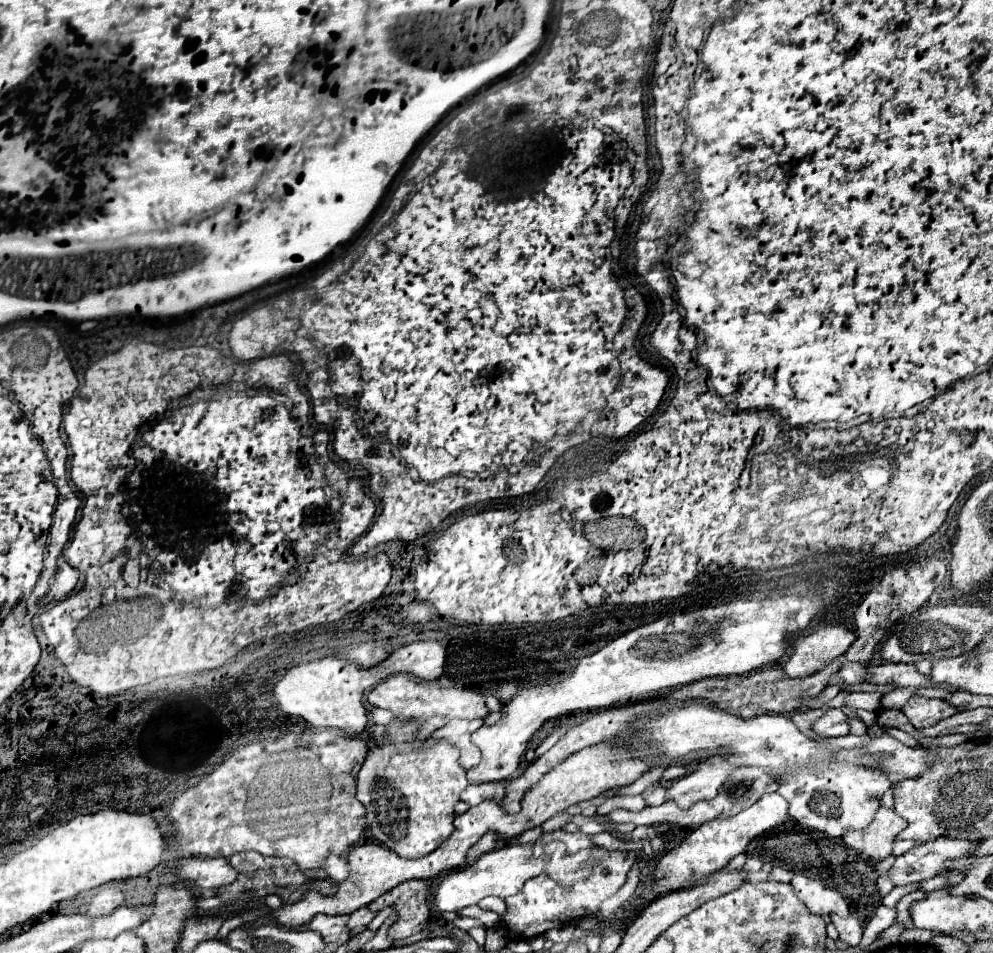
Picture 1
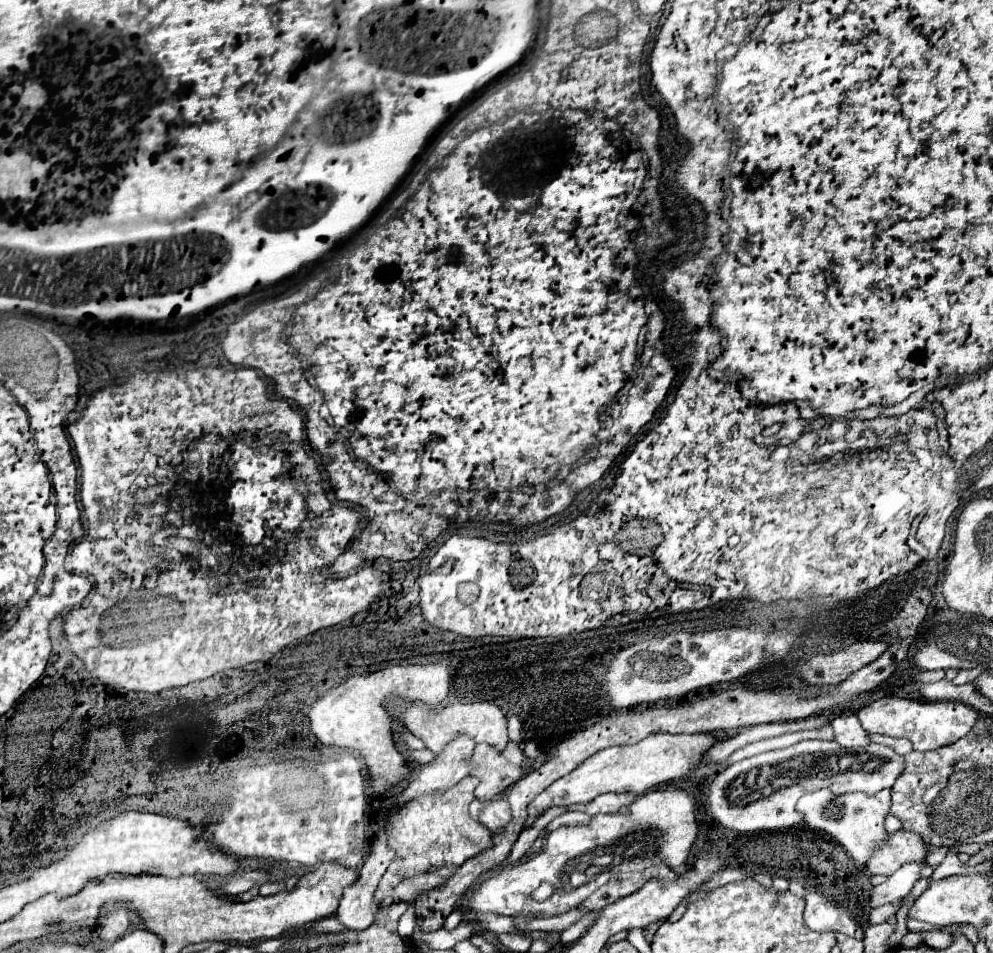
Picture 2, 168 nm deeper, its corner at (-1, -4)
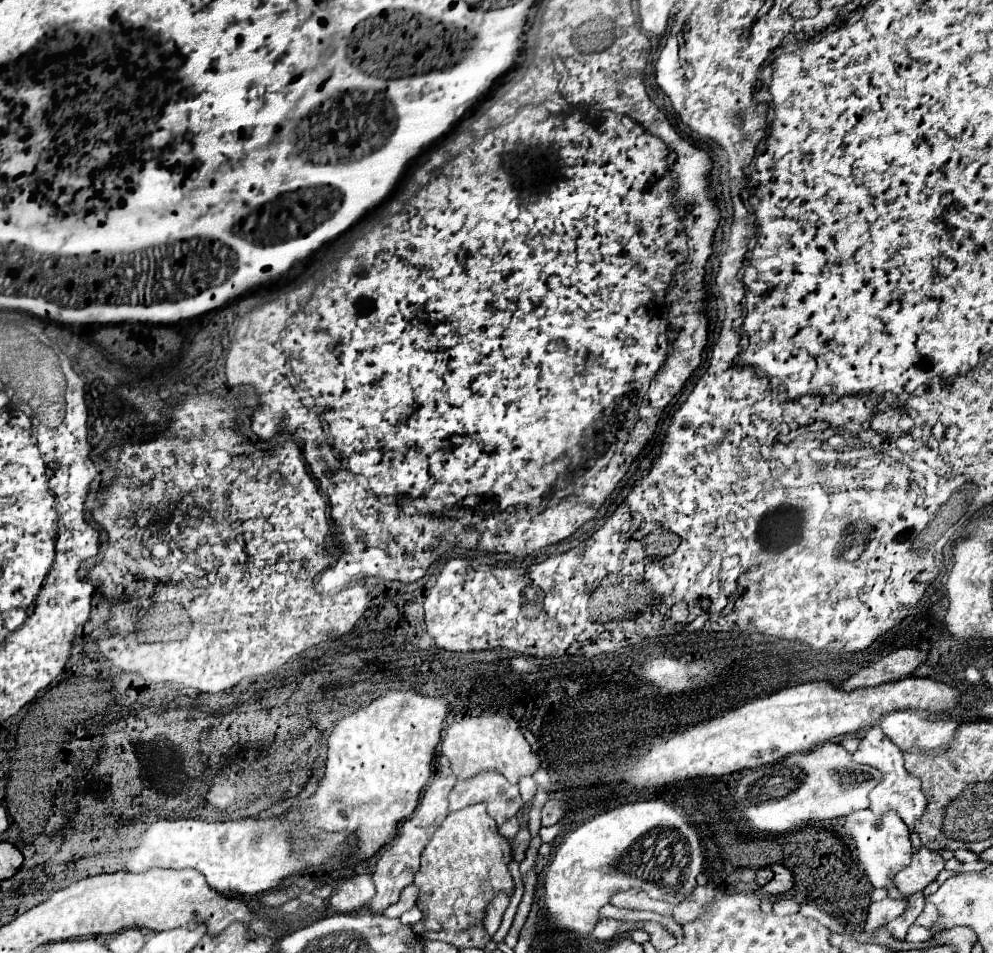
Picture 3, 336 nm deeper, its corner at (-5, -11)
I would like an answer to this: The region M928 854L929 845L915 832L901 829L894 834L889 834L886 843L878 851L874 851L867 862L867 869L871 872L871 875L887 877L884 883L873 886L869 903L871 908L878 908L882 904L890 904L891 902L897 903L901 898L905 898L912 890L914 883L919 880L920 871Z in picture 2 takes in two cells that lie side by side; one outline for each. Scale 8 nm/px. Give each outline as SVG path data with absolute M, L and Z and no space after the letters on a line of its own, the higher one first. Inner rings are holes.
M901 829L889 838L878 851L872 853L867 862L867 869L871 875L888 877L903 864L923 863L929 854L929 845L922 840L920 835L907 829Z
M923 863L903 864L894 874L887 877L884 883L873 886L870 893L871 908L878 908L882 904L897 903L905 898L912 890L914 883L919 880Z

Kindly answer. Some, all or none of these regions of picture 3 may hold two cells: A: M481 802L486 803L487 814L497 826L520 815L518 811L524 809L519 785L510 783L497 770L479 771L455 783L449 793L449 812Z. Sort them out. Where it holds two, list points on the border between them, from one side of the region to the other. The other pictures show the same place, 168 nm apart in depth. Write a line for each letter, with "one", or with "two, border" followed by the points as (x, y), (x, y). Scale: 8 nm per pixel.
A: one

